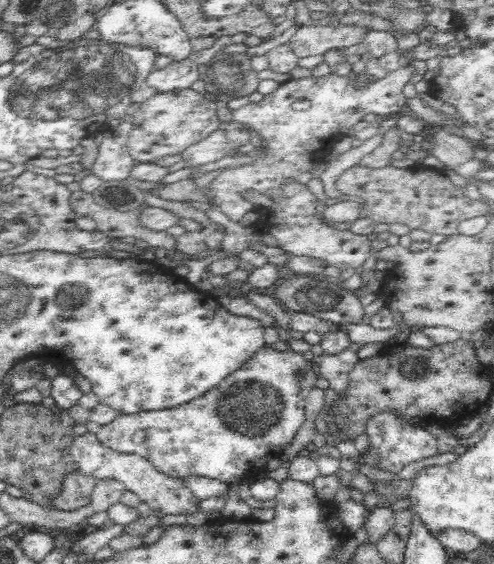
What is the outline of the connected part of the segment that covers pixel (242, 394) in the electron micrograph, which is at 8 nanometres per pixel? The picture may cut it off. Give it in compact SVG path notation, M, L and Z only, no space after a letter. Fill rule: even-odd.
M262 346L244 365L224 377L204 395L172 409L119 413L114 421L103 425L95 434L102 445L120 453L136 453L147 459L160 473L174 479L185 480L189 476L200 476L229 484L248 478L255 479L266 470L266 465L274 457L281 456L282 451L296 437L296 432L304 421L306 398L316 387L317 378L312 363L304 359L302 353L294 352L290 347L277 351L270 346ZM299 372L302 374L301 379L296 378Z

